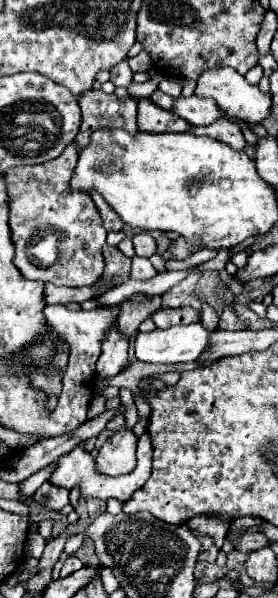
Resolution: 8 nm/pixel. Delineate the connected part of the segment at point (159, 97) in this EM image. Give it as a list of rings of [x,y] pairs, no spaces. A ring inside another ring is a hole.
[[[155,91],[151,97],[149,97],[153,103],[157,103],[157,107],[163,107],[163,109],[173,109],[173,103],[175,103],[175,97],[167,95],[167,93],[161,93],[161,91]]]

